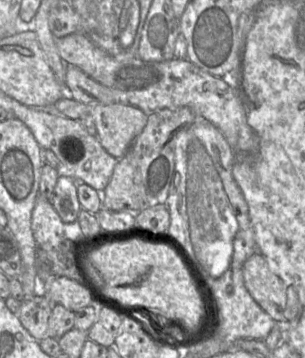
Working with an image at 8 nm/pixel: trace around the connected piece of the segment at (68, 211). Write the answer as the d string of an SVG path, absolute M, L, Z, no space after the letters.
M59 176L55 185L50 202L64 224L77 221L82 209L77 195L77 187L77 182L66 176Z

